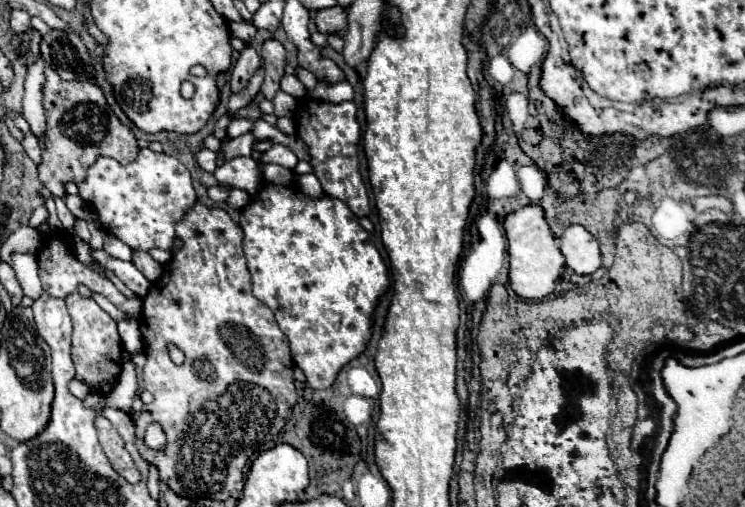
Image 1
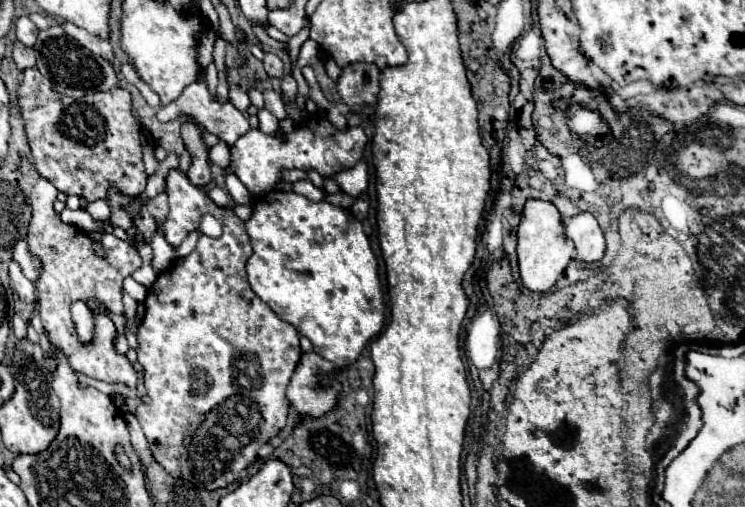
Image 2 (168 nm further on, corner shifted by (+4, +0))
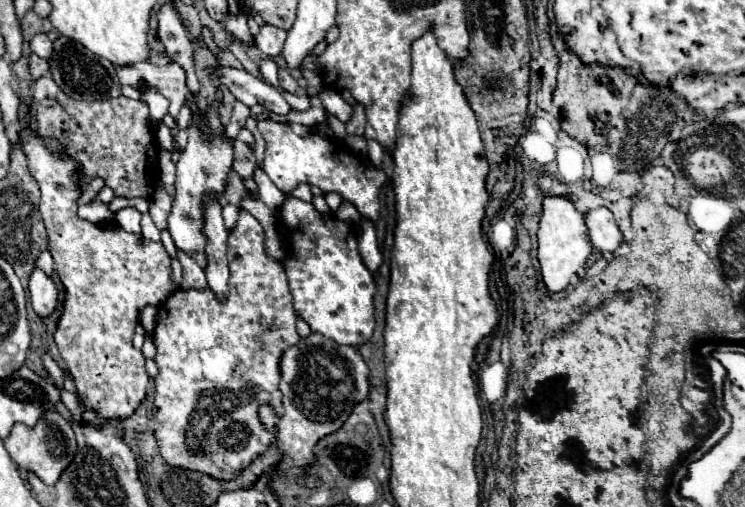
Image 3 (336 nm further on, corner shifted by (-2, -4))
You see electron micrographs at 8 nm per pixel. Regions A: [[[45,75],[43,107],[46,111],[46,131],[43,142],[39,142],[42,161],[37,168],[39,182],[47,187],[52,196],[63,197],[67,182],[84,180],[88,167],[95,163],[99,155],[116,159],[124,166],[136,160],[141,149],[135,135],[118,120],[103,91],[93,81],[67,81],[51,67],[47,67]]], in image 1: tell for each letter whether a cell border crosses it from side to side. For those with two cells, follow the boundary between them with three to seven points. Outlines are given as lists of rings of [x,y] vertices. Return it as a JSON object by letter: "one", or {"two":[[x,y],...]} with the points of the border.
{"A":"one"}

